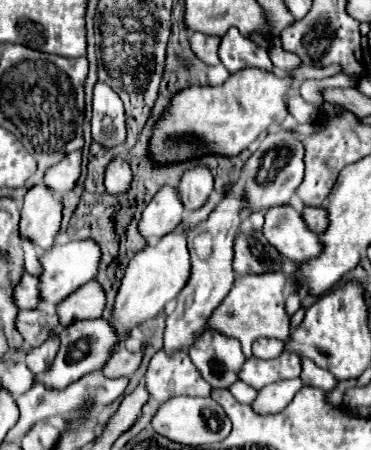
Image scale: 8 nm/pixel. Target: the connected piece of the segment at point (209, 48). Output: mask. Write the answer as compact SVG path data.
M192 33L190 35L190 47L192 47L192 51L196 53L196 57L202 63L206 63L210 67L220 63L218 53L216 53L218 51L218 43L220 43L220 39L210 37L210 35L200 35L200 33Z

